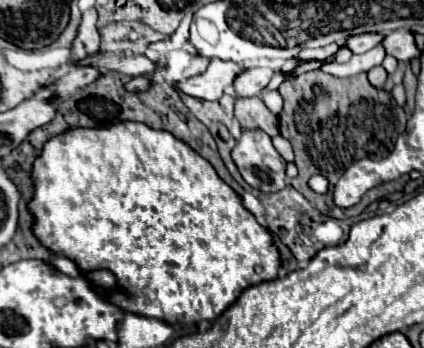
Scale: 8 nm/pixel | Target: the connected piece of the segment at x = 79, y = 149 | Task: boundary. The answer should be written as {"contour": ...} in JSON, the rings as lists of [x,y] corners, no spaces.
{"contour":[[[122,122],[104,130],[70,130],[68,134],[60,134],[60,138],[52,138],[52,142],[44,144],[40,158],[32,166],[32,174],[34,174],[34,186],[36,186],[34,198],[32,198],[32,214],[36,214],[34,234],[52,252],[72,258],[82,272],[98,270],[98,268],[106,268],[114,272],[114,276],[118,278],[118,286],[124,292],[124,294],[118,292],[114,296],[114,302],[126,312],[146,316],[146,318],[156,318],[166,324],[184,324],[184,326],[198,324],[200,320],[214,320],[216,316],[220,316],[230,304],[236,302],[236,298],[246,288],[278,278],[278,268],[282,262],[270,232],[256,222],[254,214],[250,214],[244,208],[240,196],[216,174],[216,170],[208,160],[204,160],[188,144],[180,142],[166,130],[152,130],[140,122]]]}

